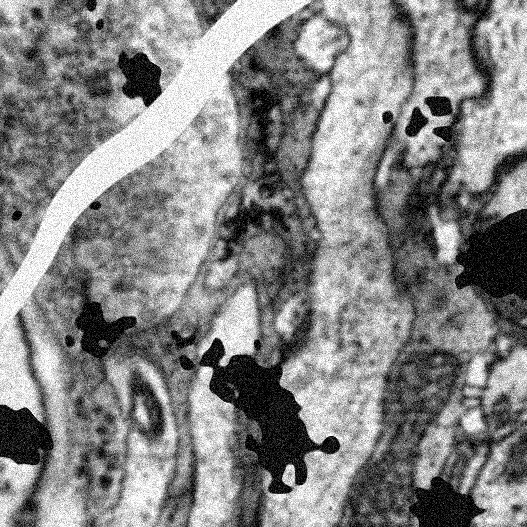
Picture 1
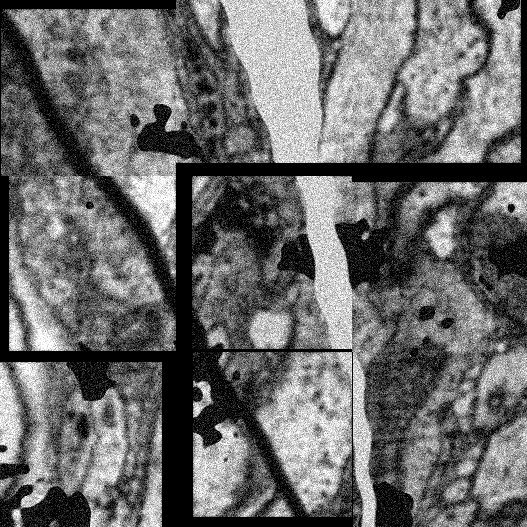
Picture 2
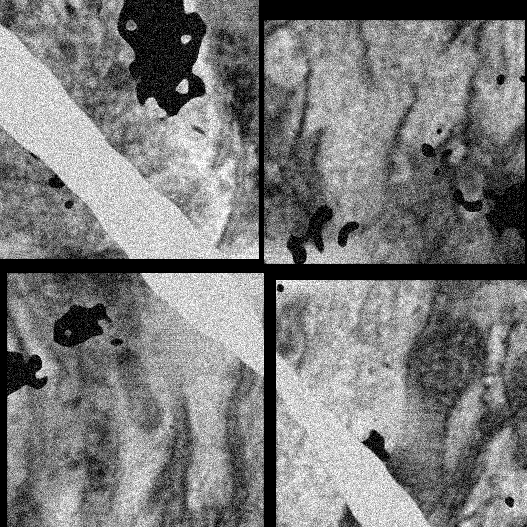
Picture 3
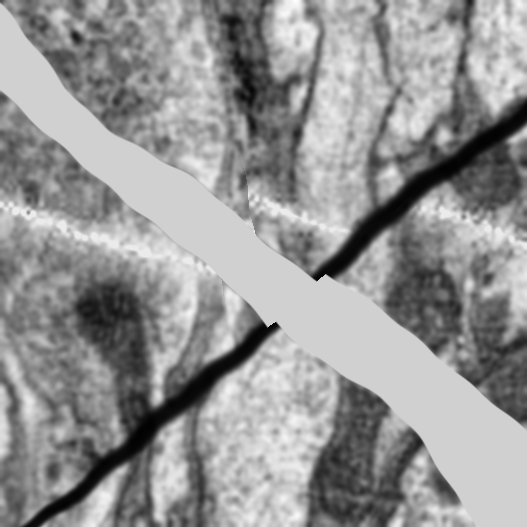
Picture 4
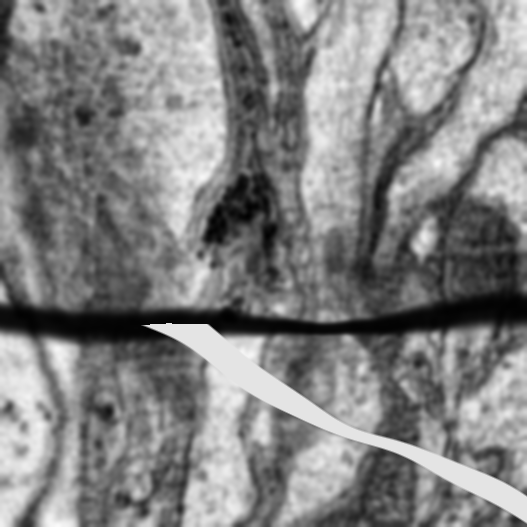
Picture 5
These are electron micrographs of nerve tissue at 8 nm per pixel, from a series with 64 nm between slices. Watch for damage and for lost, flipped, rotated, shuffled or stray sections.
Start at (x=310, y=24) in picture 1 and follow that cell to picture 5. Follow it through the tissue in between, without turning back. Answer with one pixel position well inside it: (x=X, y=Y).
(x=307, y=0)

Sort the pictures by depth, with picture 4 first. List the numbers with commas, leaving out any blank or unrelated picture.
4, 3, 1, 2, 5

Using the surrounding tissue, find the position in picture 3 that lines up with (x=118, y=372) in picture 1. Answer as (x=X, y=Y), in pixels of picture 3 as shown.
(x=116, y=377)

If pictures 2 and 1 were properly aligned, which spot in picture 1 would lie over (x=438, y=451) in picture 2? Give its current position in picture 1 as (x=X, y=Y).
(x=447, y=464)

